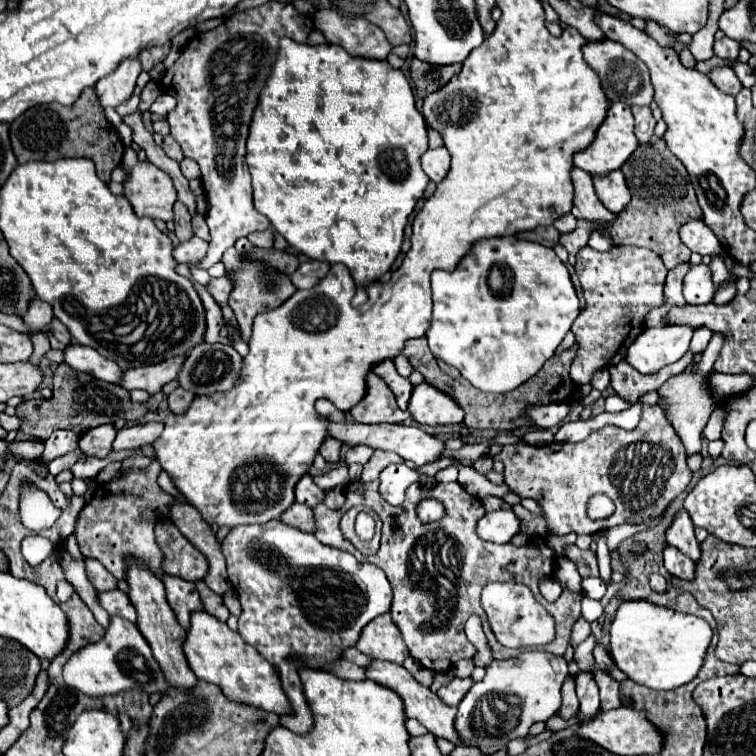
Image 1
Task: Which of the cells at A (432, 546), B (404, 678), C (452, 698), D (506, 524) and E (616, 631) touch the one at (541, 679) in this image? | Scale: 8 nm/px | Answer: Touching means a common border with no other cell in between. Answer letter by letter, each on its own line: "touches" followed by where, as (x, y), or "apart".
A: touches (508, 658)
B: touches (454, 727)
C: touches (465, 694)
D: apart
E: apart

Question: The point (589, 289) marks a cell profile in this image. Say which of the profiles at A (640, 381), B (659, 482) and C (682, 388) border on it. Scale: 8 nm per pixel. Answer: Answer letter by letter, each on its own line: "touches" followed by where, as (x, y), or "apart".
A: touches (616, 363)
B: apart
C: apart

